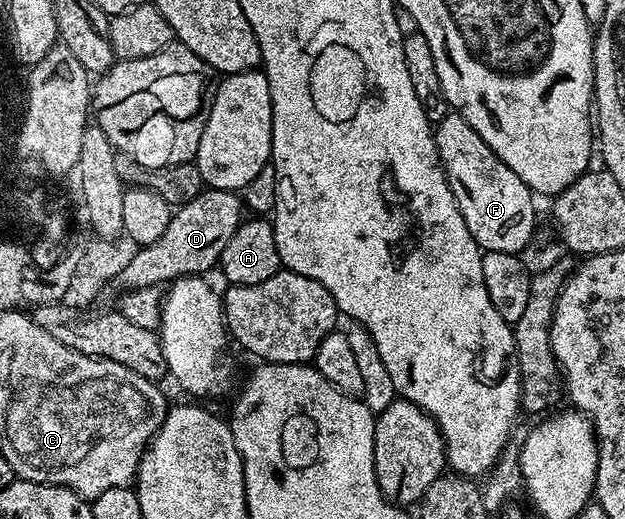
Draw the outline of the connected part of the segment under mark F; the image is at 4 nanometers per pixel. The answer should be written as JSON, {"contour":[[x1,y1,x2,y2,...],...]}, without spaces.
{"contour":[[445,112,444,118,435,122,434,136,440,165,458,203,458,211,462,211,462,219,466,219,466,227,470,227,470,235,474,235,481,250,523,254,536,225,532,190,506,167,506,163,502,163,502,159,498,159,494,151,490,151,486,139,482,139,459,113]]}

